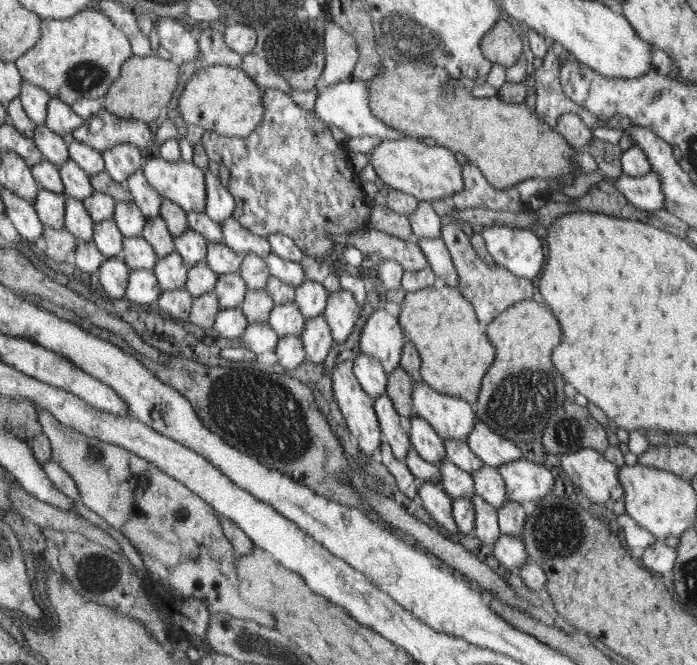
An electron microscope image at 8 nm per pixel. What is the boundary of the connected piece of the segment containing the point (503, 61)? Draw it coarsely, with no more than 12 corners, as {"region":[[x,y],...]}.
{"region":[[500,20],[480,52],[504,68],[524,51],[514,24]]}

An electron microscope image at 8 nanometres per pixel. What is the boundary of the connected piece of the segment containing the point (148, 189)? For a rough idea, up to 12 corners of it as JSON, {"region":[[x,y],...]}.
{"region":[[142,168],[127,178],[133,202],[146,218],[160,215],[163,198]]}

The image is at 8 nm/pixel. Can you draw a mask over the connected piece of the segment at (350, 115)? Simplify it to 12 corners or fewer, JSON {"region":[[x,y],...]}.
{"region":[[319,84],[313,112],[348,139],[404,138],[373,113],[369,84]]}

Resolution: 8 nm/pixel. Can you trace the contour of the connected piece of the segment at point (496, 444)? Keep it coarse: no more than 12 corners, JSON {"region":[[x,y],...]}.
{"region":[[479,420],[467,440],[484,465],[524,458],[518,446]]}

